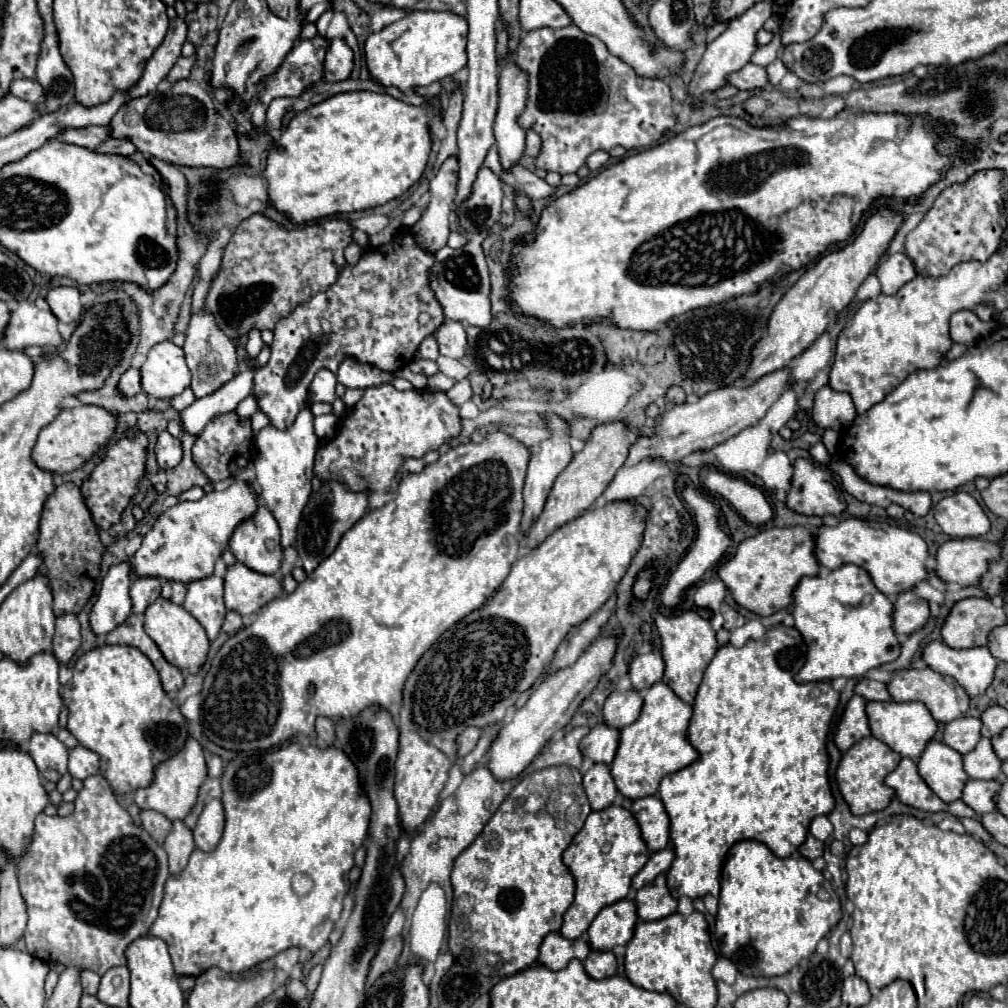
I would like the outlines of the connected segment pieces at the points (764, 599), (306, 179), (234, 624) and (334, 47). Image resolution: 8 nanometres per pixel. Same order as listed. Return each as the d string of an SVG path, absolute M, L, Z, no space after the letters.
M768 528L738 544L734 558L718 568L718 578L742 608L770 616L792 602L792 590L802 576L816 576L820 564L814 558L814 532L806 528Z
M344 92L298 112L284 128L282 136L266 150L264 178L268 182L270 204L294 224L306 224L336 214L374 208L402 196L420 180L428 154L428 120L440 114L438 106L408 106L388 94Z
M228 612L226 618L224 618L224 624L222 624L222 632L234 634L234 632L238 632L242 626L244 626L244 620L242 620L236 612Z
M340 38L328 40L328 52L324 60L324 80L340 82L346 80L352 72L352 50Z

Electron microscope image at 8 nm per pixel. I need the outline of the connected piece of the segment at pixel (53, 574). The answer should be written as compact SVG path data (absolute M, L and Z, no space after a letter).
M62 482L56 486L54 494L46 500L42 520L40 520L40 538L36 544L38 554L42 556L42 564L38 568L38 576L46 576L50 580L50 588L54 594L54 614L78 614L82 606L88 602L94 590L92 574L100 574L100 560L104 554L104 544L96 532L92 516L84 504L82 492L78 486L70 482Z

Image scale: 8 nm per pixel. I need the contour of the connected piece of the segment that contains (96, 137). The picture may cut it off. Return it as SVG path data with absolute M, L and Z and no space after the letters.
M86 126L86 128L62 128L58 132L58 138L68 144L84 146L84 148L96 148L100 142L110 138L108 126Z

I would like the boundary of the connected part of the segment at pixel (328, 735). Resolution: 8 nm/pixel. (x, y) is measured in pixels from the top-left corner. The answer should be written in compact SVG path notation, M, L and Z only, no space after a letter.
M316 718L316 746L328 748L334 744L334 722L330 718Z

